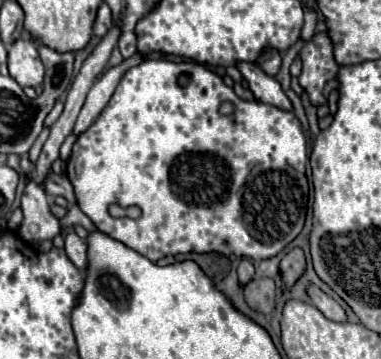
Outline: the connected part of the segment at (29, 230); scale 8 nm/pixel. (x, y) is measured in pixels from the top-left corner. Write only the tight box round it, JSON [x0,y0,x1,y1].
[19,181,63,241]

